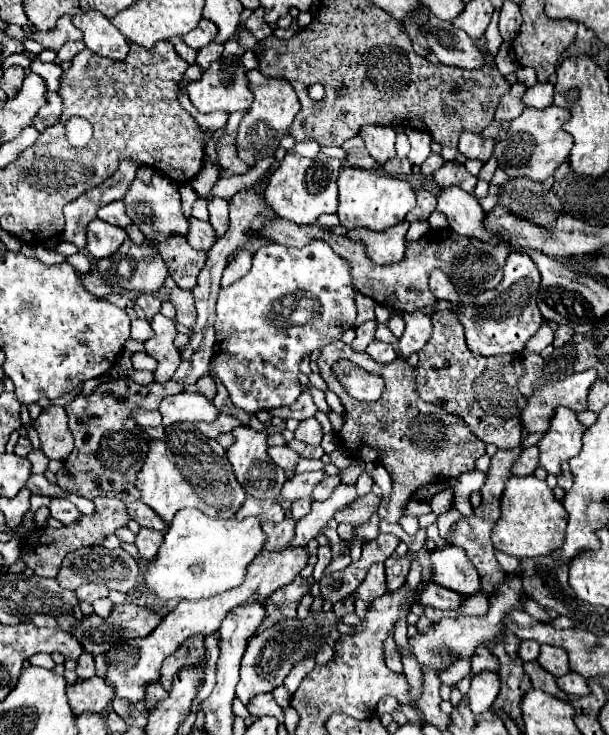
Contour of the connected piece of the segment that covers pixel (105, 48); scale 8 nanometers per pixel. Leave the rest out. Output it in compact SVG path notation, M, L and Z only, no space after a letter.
M88 11L72 17L72 23L84 33L86 47L96 55L114 61L124 61L124 57L128 55L130 49L128 39L102 13Z

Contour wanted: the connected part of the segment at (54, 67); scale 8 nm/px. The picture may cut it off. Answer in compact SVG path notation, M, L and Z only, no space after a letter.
M32 61L32 71L40 73L40 77L46 81L50 91L58 91L60 85L60 73L64 73L64 69L58 63L42 63L42 61Z

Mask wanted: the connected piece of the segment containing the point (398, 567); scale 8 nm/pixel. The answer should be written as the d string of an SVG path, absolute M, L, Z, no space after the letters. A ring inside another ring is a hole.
M402 555L402 557L390 557L384 565L386 565L386 583L388 583L388 591L396 591L406 583L406 575L410 569L410 555Z

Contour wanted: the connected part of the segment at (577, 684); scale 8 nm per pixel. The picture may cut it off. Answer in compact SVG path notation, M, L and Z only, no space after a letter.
M568 673L568 675L564 675L564 677L558 677L558 687L564 691L564 693L568 693L568 695L578 695L578 697L582 697L582 695L588 695L588 679L586 677L580 677L578 673Z

